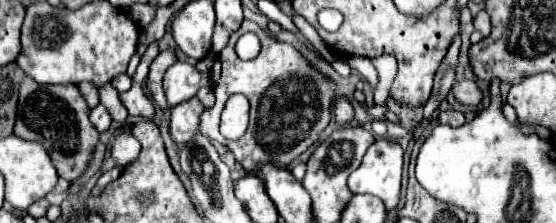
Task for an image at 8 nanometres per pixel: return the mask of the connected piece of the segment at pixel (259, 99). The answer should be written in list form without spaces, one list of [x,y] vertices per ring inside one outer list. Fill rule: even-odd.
[[[245,20],[241,24],[217,56],[217,64],[217,74],[211,78],[215,104],[201,114],[199,132],[209,140],[217,140],[227,146],[247,172],[255,172],[263,162],[287,168],[297,156],[313,146],[319,134],[327,128],[331,120],[331,98],[335,96],[335,84],[315,72],[291,44],[283,44],[265,34],[255,22]],[[243,32],[253,32],[261,40],[259,56],[249,62],[243,62],[235,54],[235,42]],[[231,94],[243,94],[251,102],[251,122],[239,140],[225,140],[219,132],[219,116]]]

